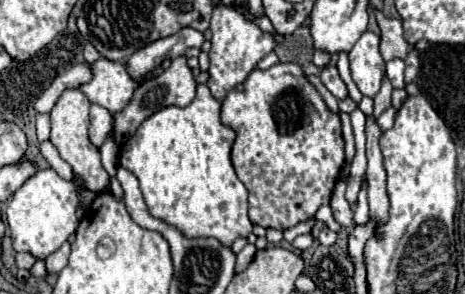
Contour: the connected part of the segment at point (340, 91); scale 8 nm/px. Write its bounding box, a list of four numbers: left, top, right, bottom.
[320,65,348,99]

